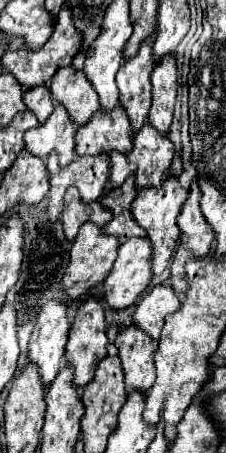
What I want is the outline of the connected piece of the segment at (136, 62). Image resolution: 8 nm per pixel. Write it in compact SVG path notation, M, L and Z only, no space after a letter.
M155 33L141 45L137 57L127 59L117 73L117 87L121 91L119 103L127 111L127 117L135 133L145 125L145 119L151 107L151 79L149 77L155 67L155 61L151 57L153 37Z

